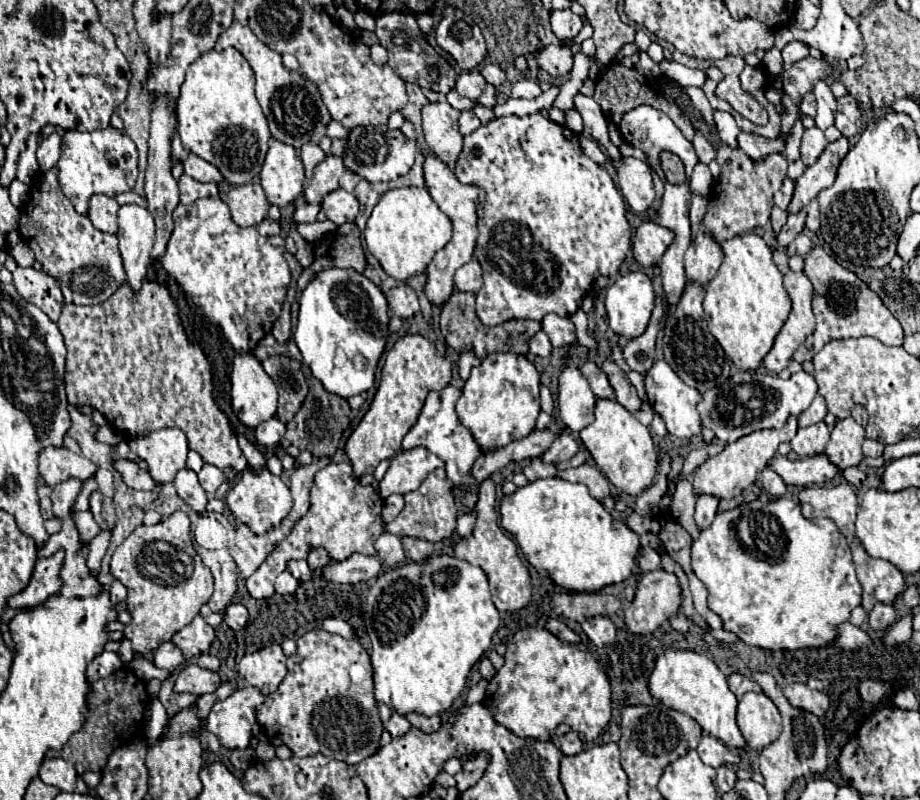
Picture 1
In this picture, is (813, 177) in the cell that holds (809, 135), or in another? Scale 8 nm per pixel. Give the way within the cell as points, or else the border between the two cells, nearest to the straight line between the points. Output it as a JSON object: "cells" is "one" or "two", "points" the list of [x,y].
{"cells":"two","points":[[807,168],[810,165],[813,165],[818,160],[818,157],[820,157],[822,151],[824,151],[824,149],[829,145],[829,142]]}

